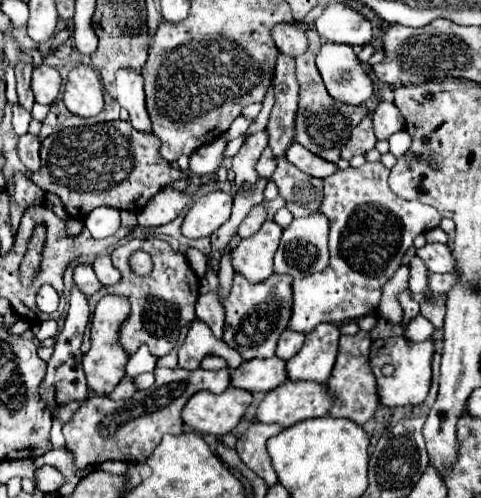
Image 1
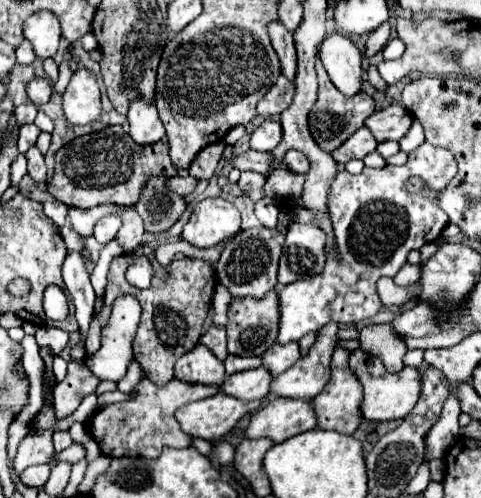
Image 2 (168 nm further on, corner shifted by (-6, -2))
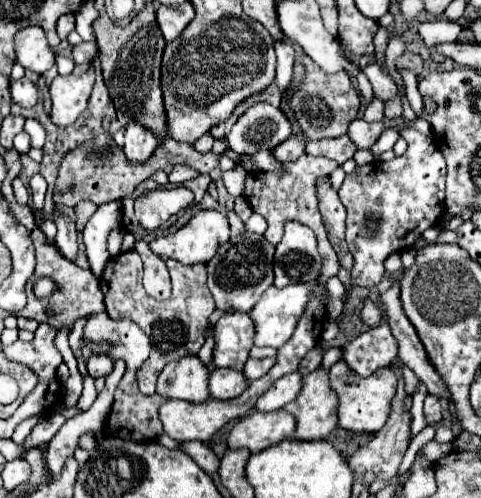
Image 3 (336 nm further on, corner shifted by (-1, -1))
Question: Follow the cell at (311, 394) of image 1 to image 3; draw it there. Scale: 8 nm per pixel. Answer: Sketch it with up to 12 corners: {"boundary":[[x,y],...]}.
{"boundary":[[285,410],[239,420],[227,436],[231,450],[257,454],[295,434]]}

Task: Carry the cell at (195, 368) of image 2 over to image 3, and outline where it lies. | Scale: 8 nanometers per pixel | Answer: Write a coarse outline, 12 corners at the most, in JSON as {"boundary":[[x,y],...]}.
{"boundary":[[197,356],[169,362],[155,394],[199,404],[209,370]]}

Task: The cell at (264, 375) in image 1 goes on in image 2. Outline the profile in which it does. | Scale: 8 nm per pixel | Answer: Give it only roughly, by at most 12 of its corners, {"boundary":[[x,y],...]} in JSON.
{"boundary":[[262,365],[228,375],[222,391],[244,401],[264,399],[272,375]]}

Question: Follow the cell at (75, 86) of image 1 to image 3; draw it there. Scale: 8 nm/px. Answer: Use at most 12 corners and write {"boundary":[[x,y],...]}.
{"boundary":[[75,66],[49,92],[53,124],[65,128],[87,108],[95,68]]}

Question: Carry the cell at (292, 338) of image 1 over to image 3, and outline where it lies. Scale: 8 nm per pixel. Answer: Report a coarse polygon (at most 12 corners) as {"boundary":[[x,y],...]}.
{"boundary":[[249,358],[243,376],[251,382],[267,374],[275,358]]}

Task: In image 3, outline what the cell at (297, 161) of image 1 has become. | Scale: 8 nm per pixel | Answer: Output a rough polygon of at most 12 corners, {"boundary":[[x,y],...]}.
{"boundary":[[303,134],[289,136],[275,146],[279,162],[291,162],[305,152]]}

